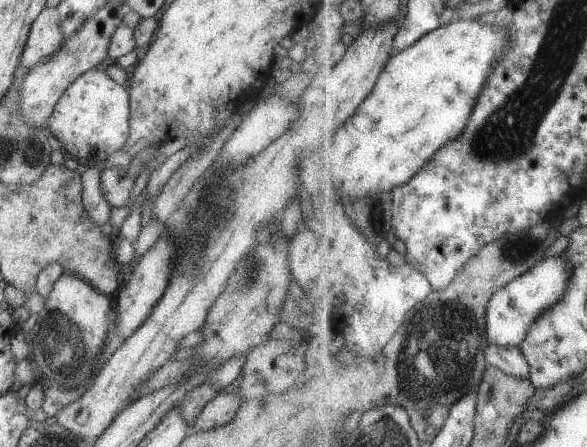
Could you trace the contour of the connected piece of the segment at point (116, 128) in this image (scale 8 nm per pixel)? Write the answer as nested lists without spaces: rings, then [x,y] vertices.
[[[99,66],[84,71],[70,83],[54,103],[46,119],[48,132],[60,143],[64,155],[75,158],[83,167],[101,165],[103,160],[120,149],[128,134],[128,92],[125,85],[119,85],[105,74],[105,67]]]

